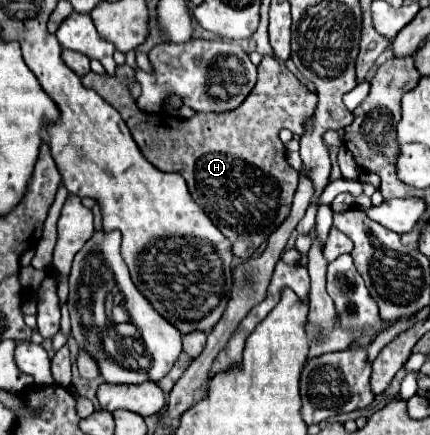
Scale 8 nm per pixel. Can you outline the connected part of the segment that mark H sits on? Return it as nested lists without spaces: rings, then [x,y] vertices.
[[[263,56],[261,64],[257,66],[257,84],[251,90],[251,94],[245,98],[241,106],[235,110],[229,110],[227,114],[195,114],[193,118],[185,120],[179,116],[171,116],[165,112],[147,114],[139,110],[137,102],[131,96],[129,82],[135,82],[135,72],[127,64],[117,66],[115,74],[95,74],[89,72],[83,76],[83,84],[91,90],[97,90],[97,94],[107,100],[111,106],[119,110],[125,124],[131,130],[133,140],[137,142],[143,156],[161,170],[177,170],[193,196],[193,200],[203,208],[203,212],[211,218],[211,222],[227,236],[227,240],[233,244],[233,254],[247,260],[249,254],[253,254],[261,242],[265,242],[289,214],[293,194],[297,190],[297,178],[299,172],[293,170],[287,164],[283,142],[279,140],[279,130],[289,128],[291,132],[301,132],[305,120],[313,114],[317,106],[317,94],[311,92],[307,86],[303,86],[285,64],[279,64],[273,56]]]

